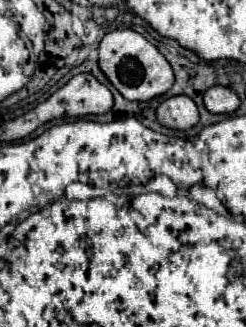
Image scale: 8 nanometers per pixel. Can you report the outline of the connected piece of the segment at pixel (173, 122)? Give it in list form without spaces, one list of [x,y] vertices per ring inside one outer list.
[[[171,96],[157,108],[157,120],[173,130],[189,130],[199,122],[199,112],[189,96]]]

